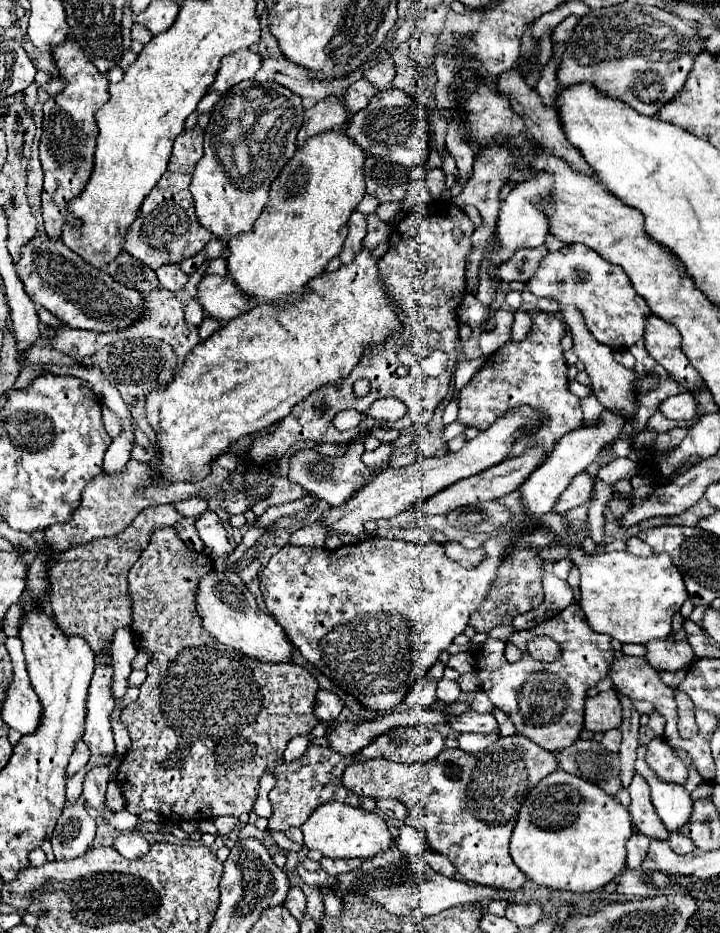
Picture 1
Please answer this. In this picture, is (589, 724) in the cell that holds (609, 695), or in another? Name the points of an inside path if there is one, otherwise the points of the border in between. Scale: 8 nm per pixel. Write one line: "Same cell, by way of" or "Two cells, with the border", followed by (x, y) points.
Same cell, by way of (594, 707)

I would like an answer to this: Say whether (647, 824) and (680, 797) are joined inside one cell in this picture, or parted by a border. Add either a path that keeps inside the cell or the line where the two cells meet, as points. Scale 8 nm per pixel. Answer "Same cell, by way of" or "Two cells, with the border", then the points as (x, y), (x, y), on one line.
Two cells, with the border (635, 773), (642, 775), (645, 781), (648, 781), (649, 789), (651, 789), (652, 804), (656, 809), (656, 814), (658, 814), (664, 826), (671, 833)

